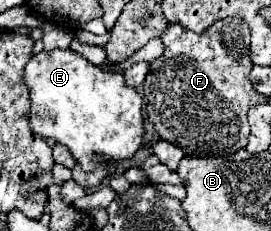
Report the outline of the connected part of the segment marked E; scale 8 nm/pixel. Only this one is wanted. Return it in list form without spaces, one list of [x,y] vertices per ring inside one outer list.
[[[66,48],[36,54],[24,70],[24,80],[32,94],[30,128],[42,138],[64,142],[84,172],[96,170],[100,162],[128,160],[142,146],[142,98],[126,86],[122,74],[104,72]]]

